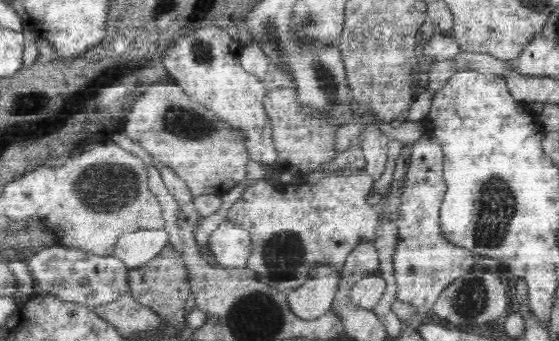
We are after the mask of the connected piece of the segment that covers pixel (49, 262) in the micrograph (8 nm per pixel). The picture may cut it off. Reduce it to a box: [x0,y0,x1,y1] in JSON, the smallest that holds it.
[27,245,130,309]

